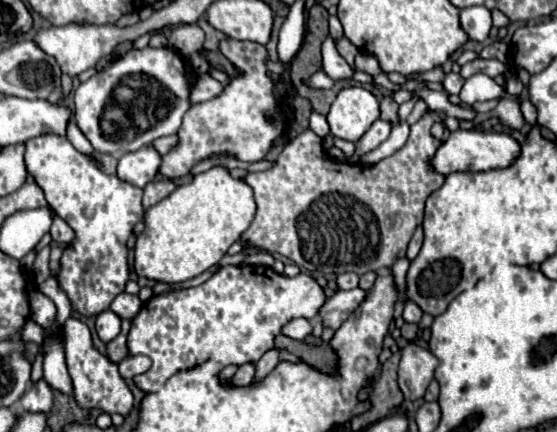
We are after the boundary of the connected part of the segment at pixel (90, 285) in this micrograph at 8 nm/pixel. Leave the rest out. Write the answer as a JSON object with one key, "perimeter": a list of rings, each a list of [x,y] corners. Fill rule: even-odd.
{"perimeter":[[[38,136],[26,142],[26,168],[28,174],[34,176],[36,184],[44,190],[46,200],[50,208],[68,222],[68,226],[74,230],[74,240],[70,242],[68,250],[62,252],[60,268],[56,274],[56,280],[60,284],[60,290],[66,292],[72,310],[80,316],[96,316],[110,308],[112,300],[124,292],[126,282],[130,280],[128,270],[128,238],[132,236],[132,230],[138,220],[144,216],[142,208],[142,190],[138,186],[132,186],[118,176],[104,174],[96,162],[90,156],[80,154],[68,138],[62,136]]]}

